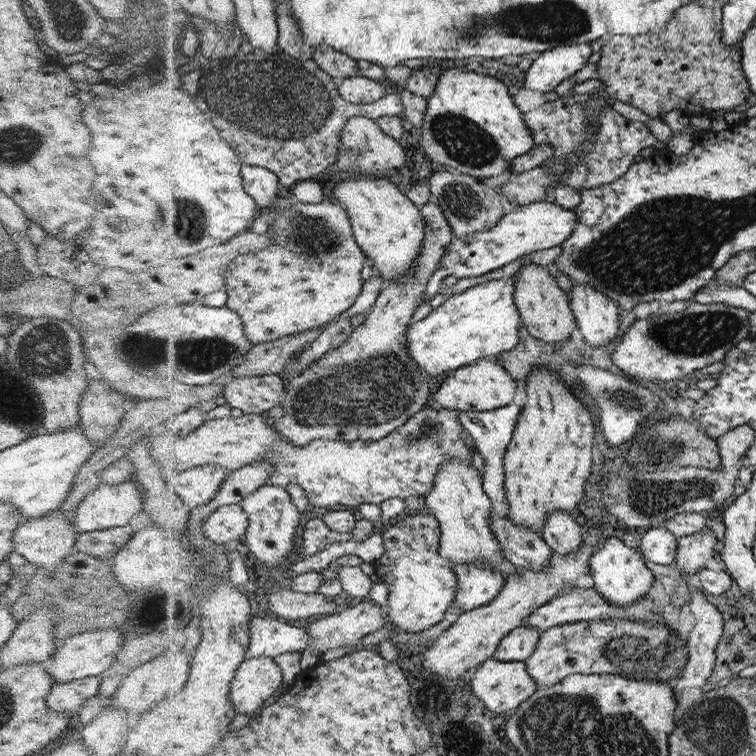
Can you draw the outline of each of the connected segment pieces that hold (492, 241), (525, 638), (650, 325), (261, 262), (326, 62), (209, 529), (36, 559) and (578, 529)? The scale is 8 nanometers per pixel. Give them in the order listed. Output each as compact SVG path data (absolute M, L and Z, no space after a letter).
M532 202L532 204L516 207L510 214L504 214L500 223L494 227L468 235L464 239L456 239L454 236L443 260L439 262L439 269L432 274L426 286L422 297L424 302L430 304L430 300L439 294L438 291L444 279L450 275L458 278L482 277L487 272L502 268L505 264L525 254L546 250L552 246L561 246L572 237L574 229L578 227L578 218L572 211L556 203Z
M519 625L502 641L495 660L499 662L525 662L537 649L542 632L534 630L530 625Z
M690 299L687 308L680 312L672 314L660 311L657 315L636 319L611 354L612 362L626 377L636 381L659 384L685 379L695 370L721 362L726 353L751 337L749 314L743 308L727 304L700 304Z
M330 200L322 202L322 204L306 204L306 202L296 201L296 204L289 209L284 209L275 216L274 226L268 231L268 234L274 234L275 243L272 243L269 247L265 247L261 251L251 252L248 254L240 255L235 258L229 266L227 272L227 292L229 293L228 307L232 310L238 311L238 314L242 315L245 320L247 335L256 344L262 344L284 338L285 336L292 336L300 334L312 329L319 329L325 324L332 323L338 319L341 314L344 314L347 310L350 310L358 298L364 292L365 284L364 278L362 278L362 272L366 268L366 262L368 262L369 254L361 247L361 244L357 241L355 231L353 230L353 223L351 217L344 206L336 205Z
M332 45L313 46L313 53L309 56L339 81L361 74L359 61L349 54L336 50Z
M241 503L226 505L205 521L205 534L215 542L241 546L250 525L249 514Z
M56 510L40 518L21 521L13 534L13 550L39 568L54 570L74 550L78 533L75 523L69 521L62 511Z
M566 511L548 513L540 535L553 552L561 555L575 551L583 543L583 527Z

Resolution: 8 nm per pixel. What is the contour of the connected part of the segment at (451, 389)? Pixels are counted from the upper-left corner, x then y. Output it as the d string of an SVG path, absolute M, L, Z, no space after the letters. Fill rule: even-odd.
M481 357L470 365L449 372L445 380L436 383L435 389L434 406L456 411L488 411L512 403L516 380L508 374L499 357Z

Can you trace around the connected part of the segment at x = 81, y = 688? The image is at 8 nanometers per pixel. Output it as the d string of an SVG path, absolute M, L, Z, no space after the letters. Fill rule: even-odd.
M100 677L73 679L64 684L56 683L46 696L46 706L56 714L69 714L76 718L88 700L99 692Z

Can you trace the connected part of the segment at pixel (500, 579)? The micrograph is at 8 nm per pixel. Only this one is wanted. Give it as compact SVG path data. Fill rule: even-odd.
M462 563L454 567L459 578L457 607L471 611L488 604L505 585L505 576L484 563Z

